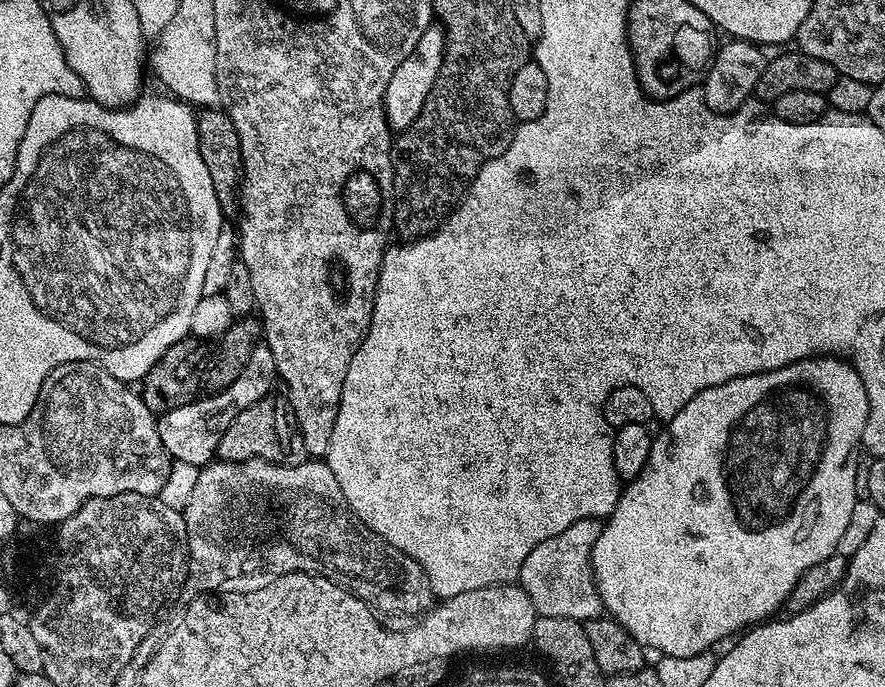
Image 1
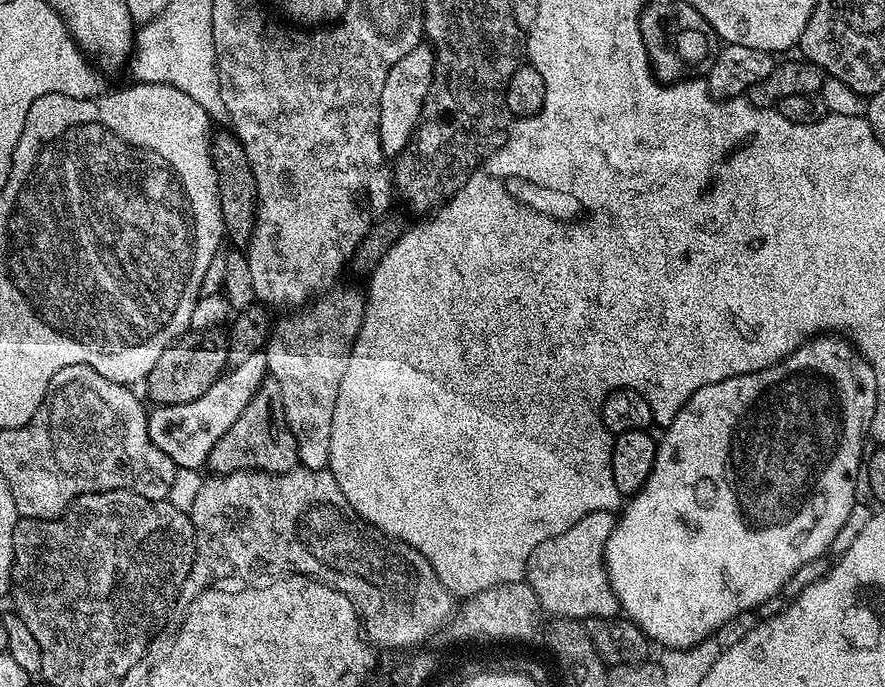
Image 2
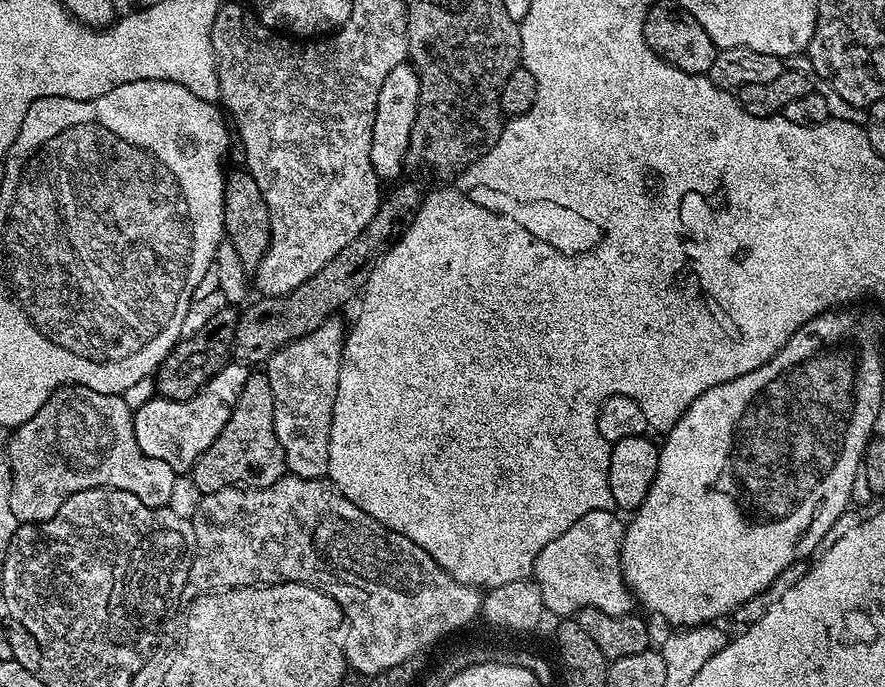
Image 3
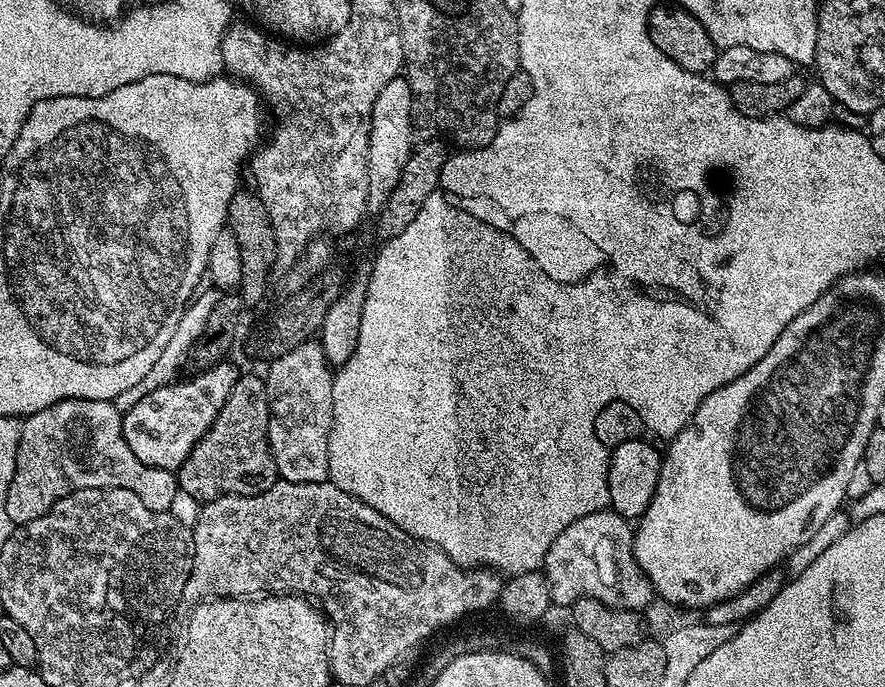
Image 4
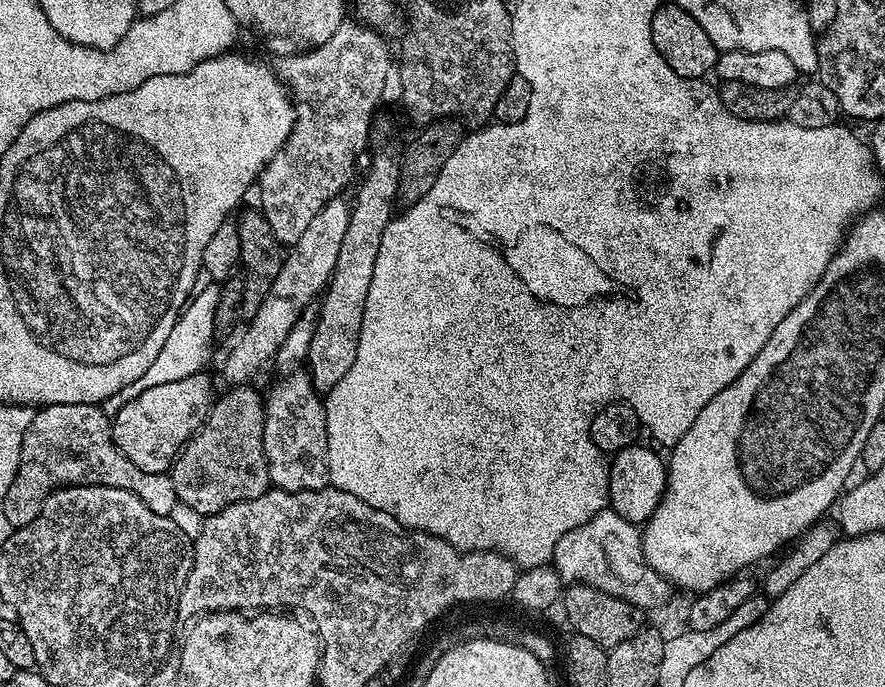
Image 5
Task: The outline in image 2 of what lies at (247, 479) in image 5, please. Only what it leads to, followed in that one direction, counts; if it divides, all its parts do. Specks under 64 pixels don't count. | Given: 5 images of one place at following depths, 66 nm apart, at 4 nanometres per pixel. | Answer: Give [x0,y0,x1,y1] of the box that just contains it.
[206,382,299,476]

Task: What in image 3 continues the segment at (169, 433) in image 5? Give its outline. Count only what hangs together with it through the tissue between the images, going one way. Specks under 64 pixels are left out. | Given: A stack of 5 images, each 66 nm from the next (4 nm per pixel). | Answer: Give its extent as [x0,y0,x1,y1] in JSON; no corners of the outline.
[132,362,250,474]

